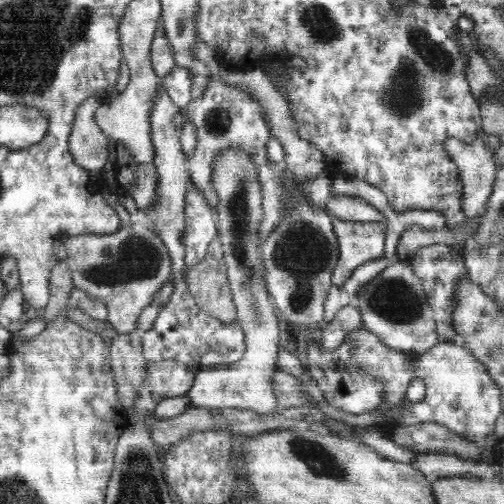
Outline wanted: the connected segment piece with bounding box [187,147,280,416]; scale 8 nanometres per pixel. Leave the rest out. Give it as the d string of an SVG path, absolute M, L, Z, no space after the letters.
M230 147L224 149L211 166L218 202L214 208L218 239L227 266L227 277L237 309L237 322L245 336L245 351L241 360L226 368L211 367L200 372L187 393L193 408L247 408L262 414L276 414L280 407L273 392L272 376L278 372L277 308L268 293L262 261L260 222L262 222L262 185L256 175L256 164L248 151Z

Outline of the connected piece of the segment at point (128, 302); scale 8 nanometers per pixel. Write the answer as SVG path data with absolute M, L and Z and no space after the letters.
M146 222L124 224L112 234L68 234L61 242L67 248L65 260L75 288L106 305L107 318L118 333L130 334L137 329L138 316L172 276L168 249Z

